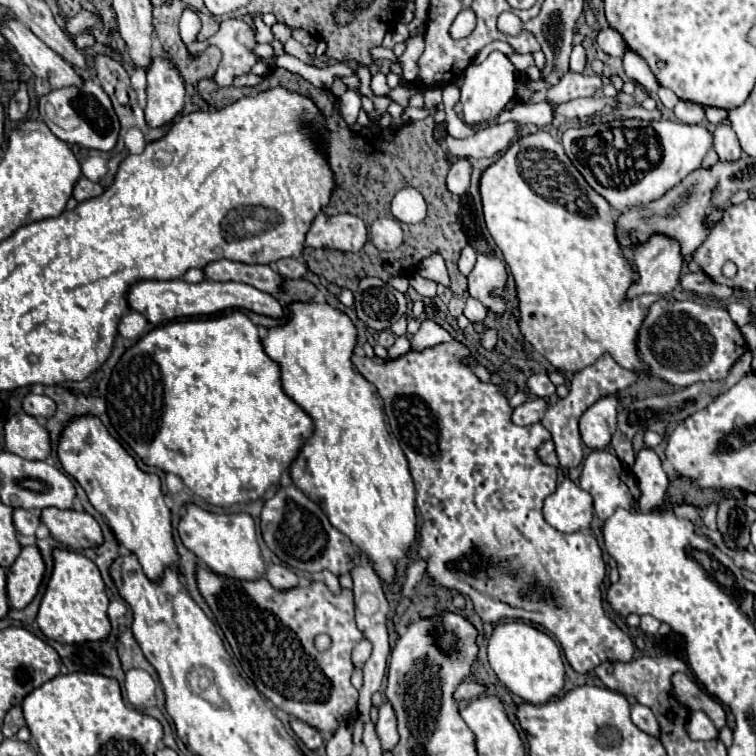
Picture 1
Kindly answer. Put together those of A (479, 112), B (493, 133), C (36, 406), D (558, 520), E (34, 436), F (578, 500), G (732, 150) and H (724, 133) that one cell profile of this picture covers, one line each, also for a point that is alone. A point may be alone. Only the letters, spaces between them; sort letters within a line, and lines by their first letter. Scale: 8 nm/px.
A
B
C
D F
E
G H

